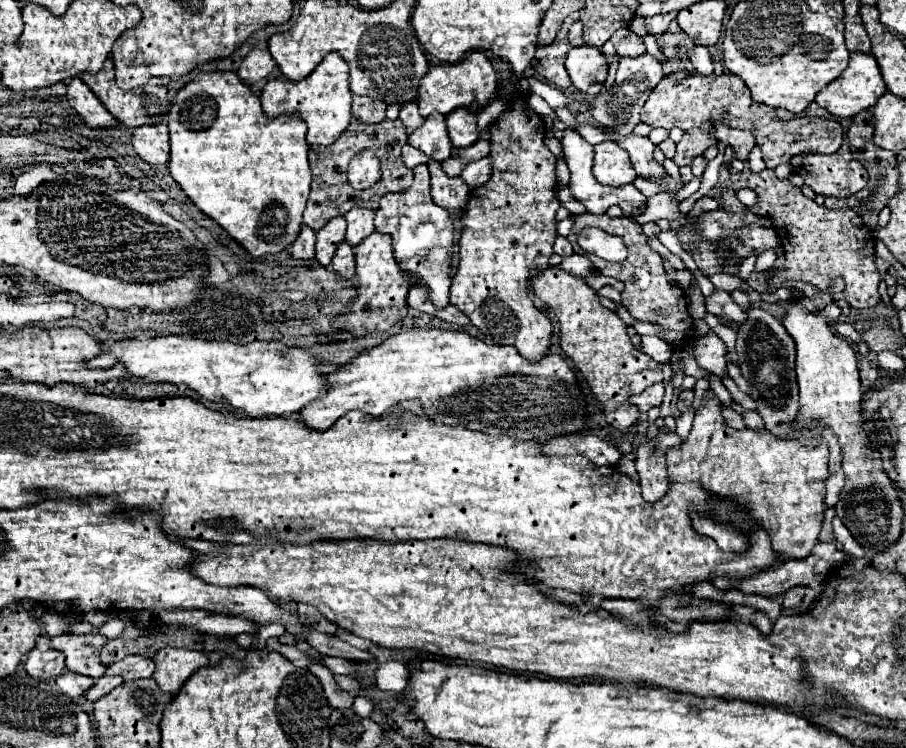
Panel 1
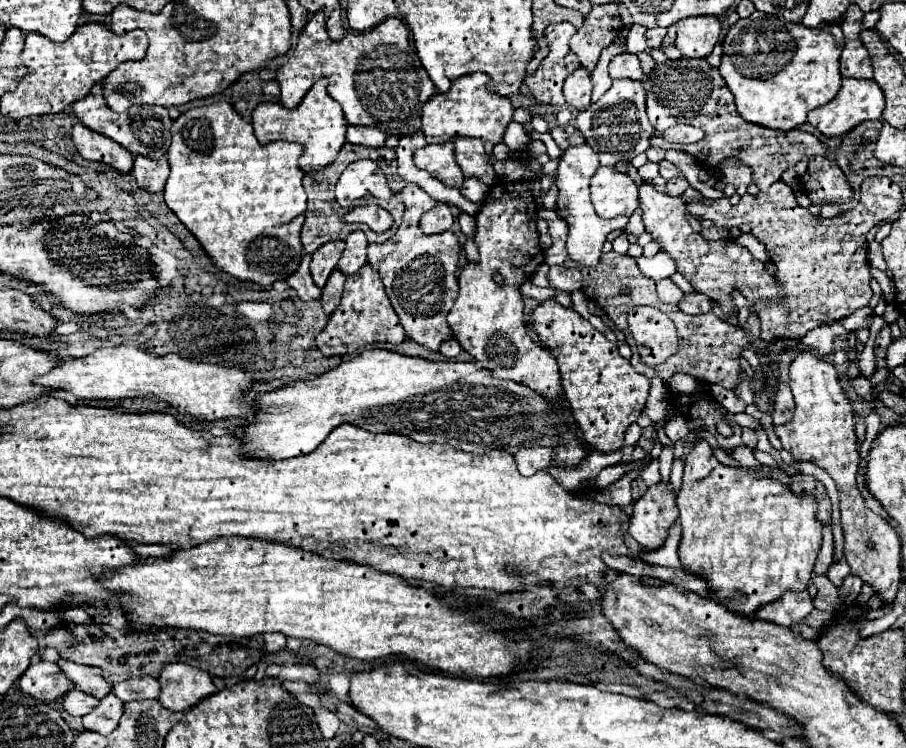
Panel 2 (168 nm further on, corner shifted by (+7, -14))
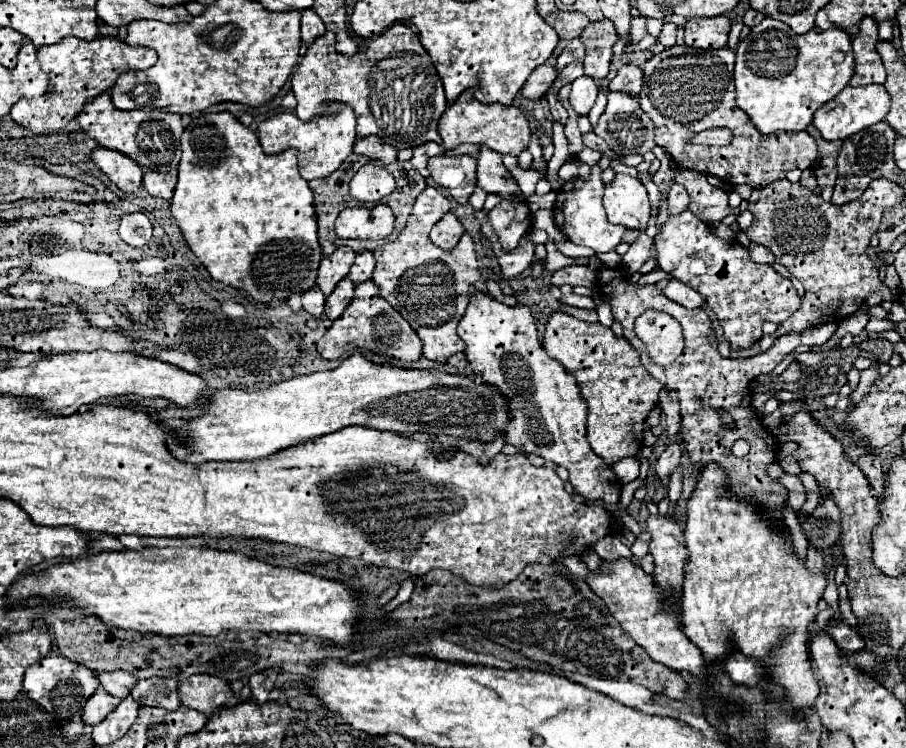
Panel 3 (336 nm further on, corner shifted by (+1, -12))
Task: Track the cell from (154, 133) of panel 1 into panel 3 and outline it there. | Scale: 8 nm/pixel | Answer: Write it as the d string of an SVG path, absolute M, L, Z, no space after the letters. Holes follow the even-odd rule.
M145 168L145 172L143 172L143 188L151 196L157 196L157 198L169 200L173 196L175 182L177 182L177 170L169 170L167 174L163 174L163 172Z

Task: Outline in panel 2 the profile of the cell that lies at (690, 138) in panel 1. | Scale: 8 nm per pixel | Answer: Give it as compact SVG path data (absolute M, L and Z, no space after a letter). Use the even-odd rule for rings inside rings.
M677 176L677 178L671 178L665 186L665 194L669 196L683 196L683 192L689 188L689 182L683 178L683 176Z

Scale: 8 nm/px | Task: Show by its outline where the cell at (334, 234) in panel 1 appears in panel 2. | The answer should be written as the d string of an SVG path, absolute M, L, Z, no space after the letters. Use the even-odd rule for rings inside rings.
M327 242L325 246L321 246L317 252L313 252L313 260L311 260L311 276L313 282L323 288L327 278L331 276L331 272L337 268L337 262L341 258L345 250L345 242Z

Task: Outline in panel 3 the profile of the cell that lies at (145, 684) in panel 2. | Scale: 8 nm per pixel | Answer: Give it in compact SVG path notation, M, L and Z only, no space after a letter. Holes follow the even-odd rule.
M147 678L139 680L131 688L131 696L141 706L159 706L165 710L177 710L177 680L169 678Z

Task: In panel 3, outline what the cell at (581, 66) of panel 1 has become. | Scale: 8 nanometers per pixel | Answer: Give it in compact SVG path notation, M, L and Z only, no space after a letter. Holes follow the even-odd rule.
M581 76L577 80L571 82L571 94L569 94L569 102L573 106L573 110L579 116L587 116L589 110L593 108L597 98L597 84L593 78L589 76Z

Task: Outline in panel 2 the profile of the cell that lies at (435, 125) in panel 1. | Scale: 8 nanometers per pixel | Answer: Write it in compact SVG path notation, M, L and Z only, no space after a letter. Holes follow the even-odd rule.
M427 144L425 148L419 148L413 156L415 166L427 170L433 178L441 180L449 188L461 188L465 176L455 162L455 154L451 154L453 144Z

